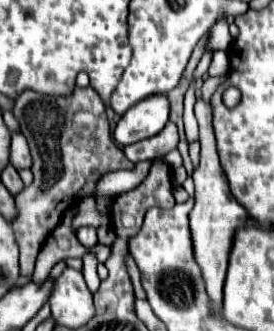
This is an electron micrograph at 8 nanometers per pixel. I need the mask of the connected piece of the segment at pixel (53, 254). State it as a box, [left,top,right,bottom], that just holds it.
[32,211,110,285]

